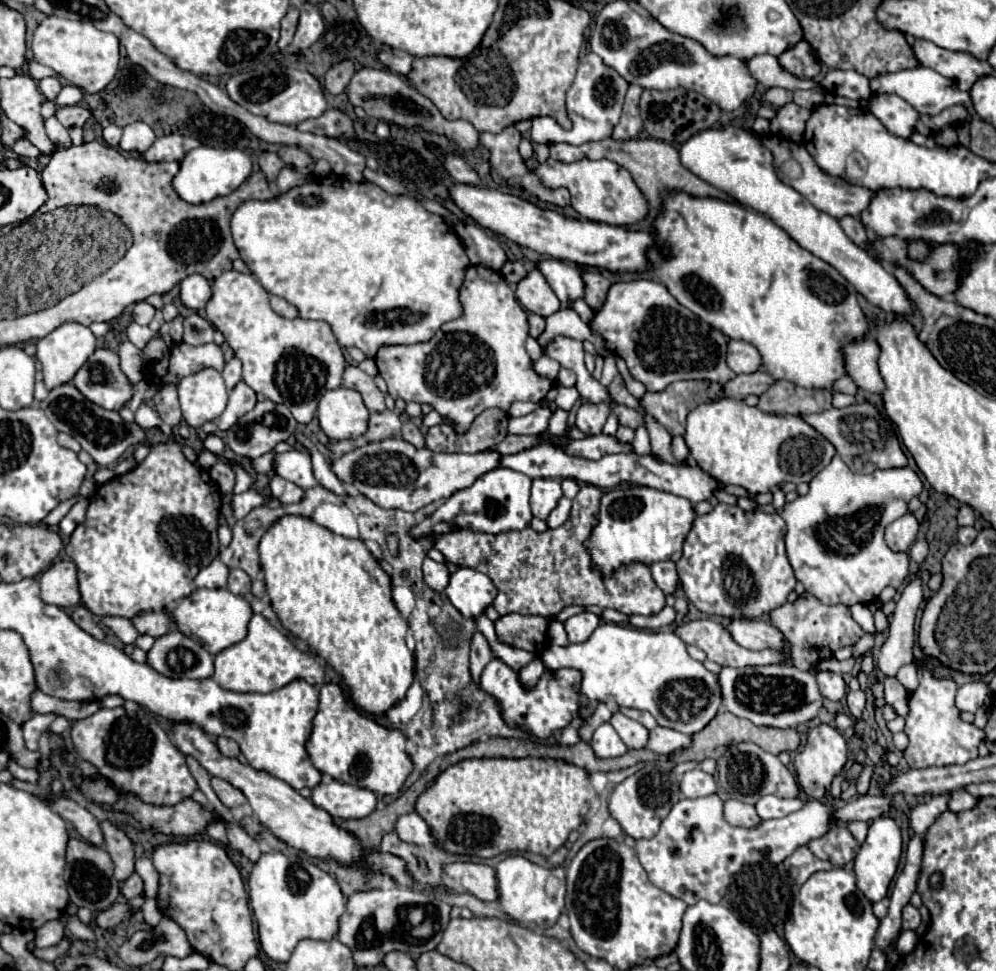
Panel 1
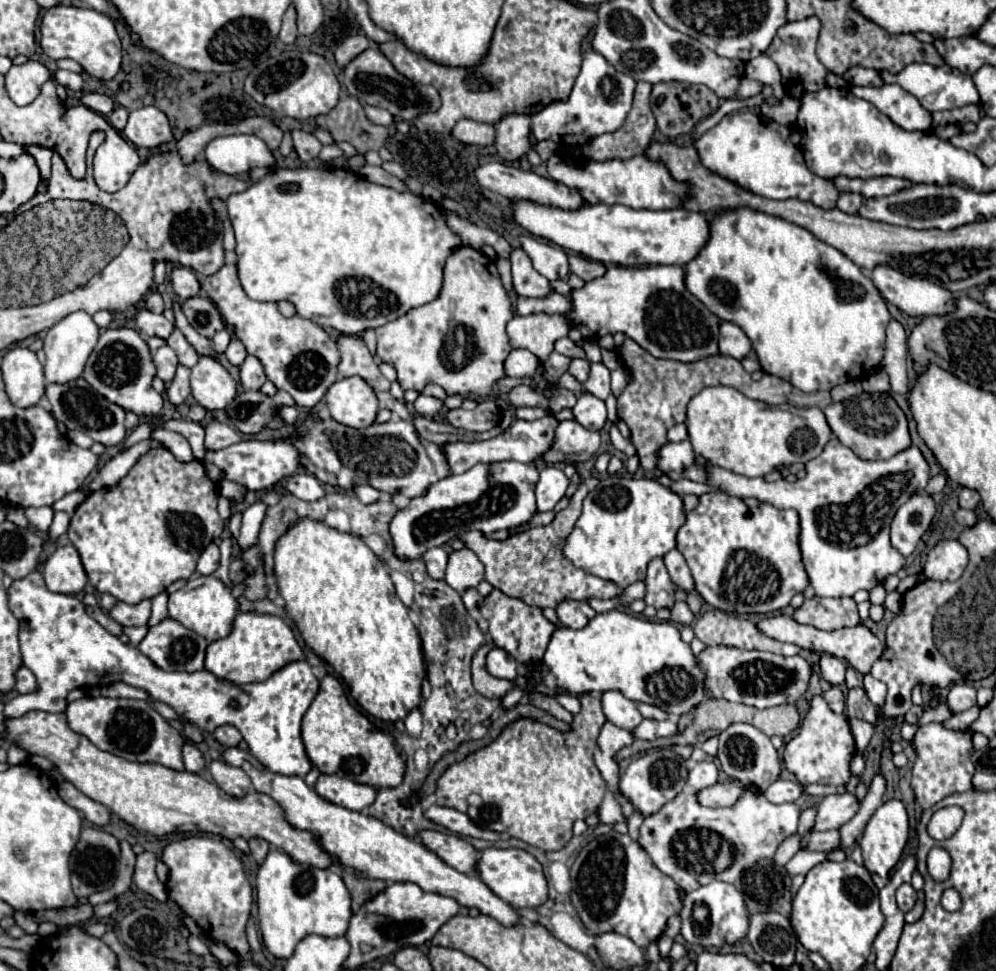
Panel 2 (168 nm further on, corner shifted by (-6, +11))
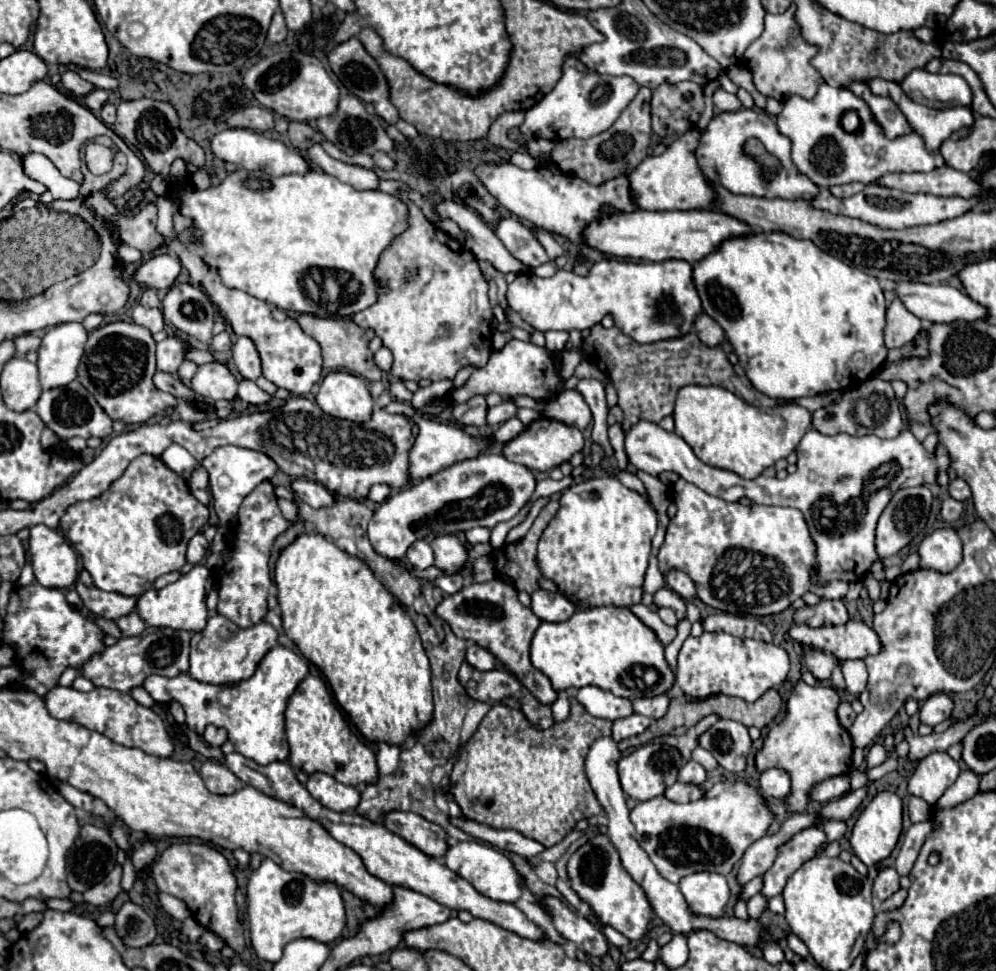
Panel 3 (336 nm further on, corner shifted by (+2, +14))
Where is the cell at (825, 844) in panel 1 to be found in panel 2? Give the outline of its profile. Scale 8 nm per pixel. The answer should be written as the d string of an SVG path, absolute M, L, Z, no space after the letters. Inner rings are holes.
M837 829L831 831L813 831L809 839L809 851L833 851L841 845L841 833Z

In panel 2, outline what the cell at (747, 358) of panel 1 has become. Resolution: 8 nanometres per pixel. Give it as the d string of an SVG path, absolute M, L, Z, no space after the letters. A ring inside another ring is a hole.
M725 321L725 323L721 323L719 351L727 357L741 361L743 357L747 357L753 351L753 347L751 347L751 339L735 323Z

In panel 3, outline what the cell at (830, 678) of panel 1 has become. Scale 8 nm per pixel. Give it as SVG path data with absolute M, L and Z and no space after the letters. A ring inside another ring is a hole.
M813 648L813 650L809 650L809 652L805 654L805 666L807 666L807 670L809 670L817 680L821 680L821 682L829 682L831 670L833 670L835 664L837 664L837 660L835 660L835 656L831 656L829 652L823 652L823 650Z

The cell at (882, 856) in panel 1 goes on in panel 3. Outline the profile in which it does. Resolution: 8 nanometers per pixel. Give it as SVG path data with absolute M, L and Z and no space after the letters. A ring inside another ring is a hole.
M879 792L863 808L861 816L857 818L857 822L853 826L853 834L851 834L851 848L863 864L875 866L877 862L881 862L883 858L887 858L891 854L891 850L895 848L899 834L901 834L901 810L903 810L901 798L895 792Z

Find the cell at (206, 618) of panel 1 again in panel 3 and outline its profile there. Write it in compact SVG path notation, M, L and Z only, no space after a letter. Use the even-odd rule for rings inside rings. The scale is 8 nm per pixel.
M197 564L191 572L181 576L181 580L167 584L161 590L147 590L137 598L137 614L143 618L145 624L155 628L181 628L189 632L199 632L205 628L207 622L207 606L205 606L205 584L209 580L211 572L207 566Z

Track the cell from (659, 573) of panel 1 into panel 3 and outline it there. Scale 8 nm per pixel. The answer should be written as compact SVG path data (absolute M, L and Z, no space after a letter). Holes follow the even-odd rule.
M671 570L671 572L665 576L665 580L667 580L667 586L669 586L671 590L675 590L683 600L693 600L693 598L697 596L695 584L693 584L693 580L691 580L685 572Z

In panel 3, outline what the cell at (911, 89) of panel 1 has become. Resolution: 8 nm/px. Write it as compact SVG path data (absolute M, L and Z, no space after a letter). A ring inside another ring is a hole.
M917 68L901 82L901 88L911 100L929 108L971 106L971 88L957 74L931 74Z

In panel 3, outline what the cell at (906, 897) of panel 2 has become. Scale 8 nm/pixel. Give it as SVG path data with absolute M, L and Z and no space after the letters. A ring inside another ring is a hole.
M895 868L879 870L877 878L873 880L873 896L879 900L885 900L897 890L899 890L899 874L895 872Z

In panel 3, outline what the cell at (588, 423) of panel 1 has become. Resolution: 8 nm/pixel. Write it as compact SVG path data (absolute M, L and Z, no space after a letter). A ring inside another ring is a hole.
M563 390L545 404L543 416L559 420L567 426L585 430L591 424L591 410L577 390Z

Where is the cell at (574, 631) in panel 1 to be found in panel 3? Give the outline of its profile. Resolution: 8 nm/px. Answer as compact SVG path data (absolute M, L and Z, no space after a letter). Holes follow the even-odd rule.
M535 590L531 594L531 612L543 622L563 622L575 612L575 606L559 592Z

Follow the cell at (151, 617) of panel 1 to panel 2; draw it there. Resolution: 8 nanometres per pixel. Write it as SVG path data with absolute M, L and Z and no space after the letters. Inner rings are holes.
M145 599L137 605L127 605L127 603L117 603L109 615L121 623L123 627L135 627L135 625L147 625L147 619L149 619L149 613L151 613L151 601Z

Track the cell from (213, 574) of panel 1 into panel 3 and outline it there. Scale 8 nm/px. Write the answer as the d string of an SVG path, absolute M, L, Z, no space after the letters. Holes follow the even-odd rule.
M201 532L195 534L187 544L187 562L197 564L207 554L207 548L209 548L209 542L205 540L205 536Z

